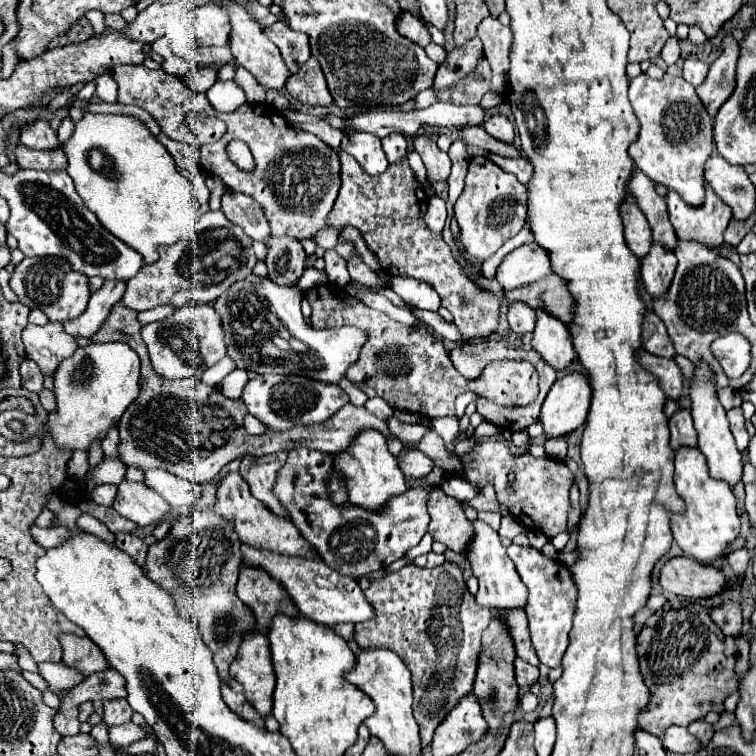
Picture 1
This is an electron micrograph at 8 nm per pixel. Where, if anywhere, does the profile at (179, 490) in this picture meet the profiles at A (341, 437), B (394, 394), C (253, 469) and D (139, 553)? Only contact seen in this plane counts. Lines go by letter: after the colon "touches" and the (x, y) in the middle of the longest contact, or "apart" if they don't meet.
A: touches (170, 473)
B: apart
C: apart
D: apart

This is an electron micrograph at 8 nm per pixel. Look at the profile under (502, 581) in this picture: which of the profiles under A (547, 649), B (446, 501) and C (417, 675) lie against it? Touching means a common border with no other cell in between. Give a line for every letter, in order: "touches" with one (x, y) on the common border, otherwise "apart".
A: touches (519, 576)
B: touches (472, 538)
C: touches (479, 604)

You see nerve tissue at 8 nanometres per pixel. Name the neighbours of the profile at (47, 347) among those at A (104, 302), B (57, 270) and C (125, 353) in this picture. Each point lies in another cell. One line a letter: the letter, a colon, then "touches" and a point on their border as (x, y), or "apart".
A: touches (66, 332)
B: touches (56, 322)
C: touches (62, 360)

